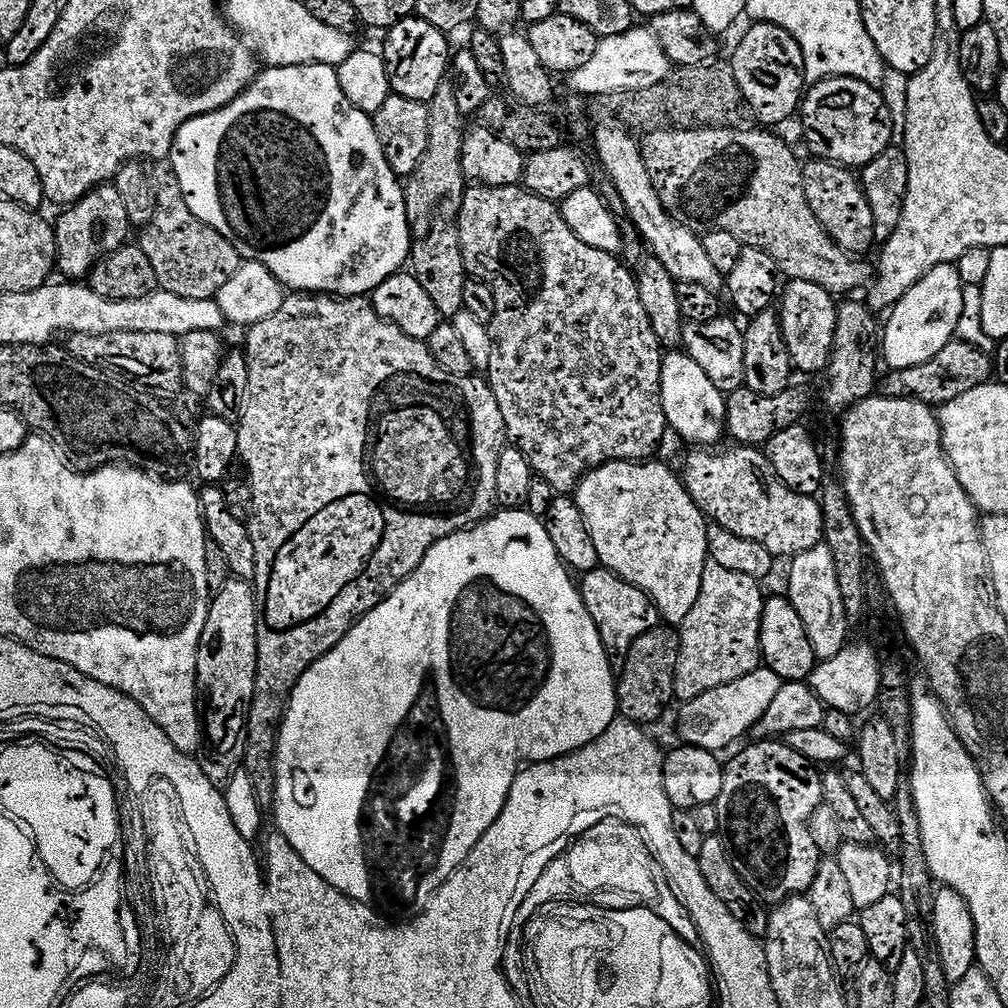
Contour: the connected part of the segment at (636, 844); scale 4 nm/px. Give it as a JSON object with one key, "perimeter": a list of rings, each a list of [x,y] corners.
{"perimeter":[[[620,818],[601,819],[579,837],[559,862],[544,871],[544,879],[530,890],[527,901],[531,907],[579,902],[597,910],[646,908],[671,924],[685,915],[684,905],[666,883],[661,866],[654,859],[640,828]]]}

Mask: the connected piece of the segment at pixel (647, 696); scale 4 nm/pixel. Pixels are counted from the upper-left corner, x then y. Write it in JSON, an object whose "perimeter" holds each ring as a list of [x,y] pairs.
{"perimeter":[[[653,630],[642,634],[630,646],[628,655],[623,657],[622,664],[624,669],[619,669],[618,679],[616,680],[616,702],[618,712],[623,719],[631,720],[632,723],[641,726],[649,726],[664,712],[664,707],[668,703],[673,703],[676,690],[676,663],[680,657],[680,641],[675,635],[668,632]]]}

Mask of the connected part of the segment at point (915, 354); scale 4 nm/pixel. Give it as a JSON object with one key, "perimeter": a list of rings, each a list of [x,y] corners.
{"perimeter":[[[945,266],[920,280],[891,311],[884,336],[882,332],[883,363],[885,360],[897,374],[931,364],[947,344],[953,343],[965,299],[966,292],[955,267]]]}

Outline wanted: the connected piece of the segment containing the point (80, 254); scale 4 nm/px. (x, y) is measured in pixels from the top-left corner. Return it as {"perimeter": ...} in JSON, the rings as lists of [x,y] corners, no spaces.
{"perimeter":[[[97,178],[85,184],[78,195],[57,208],[60,209],[50,219],[52,264],[64,272],[79,273],[95,253],[111,248],[123,237],[120,235],[124,232],[126,208],[120,203],[120,196],[114,194],[111,179]]]}

